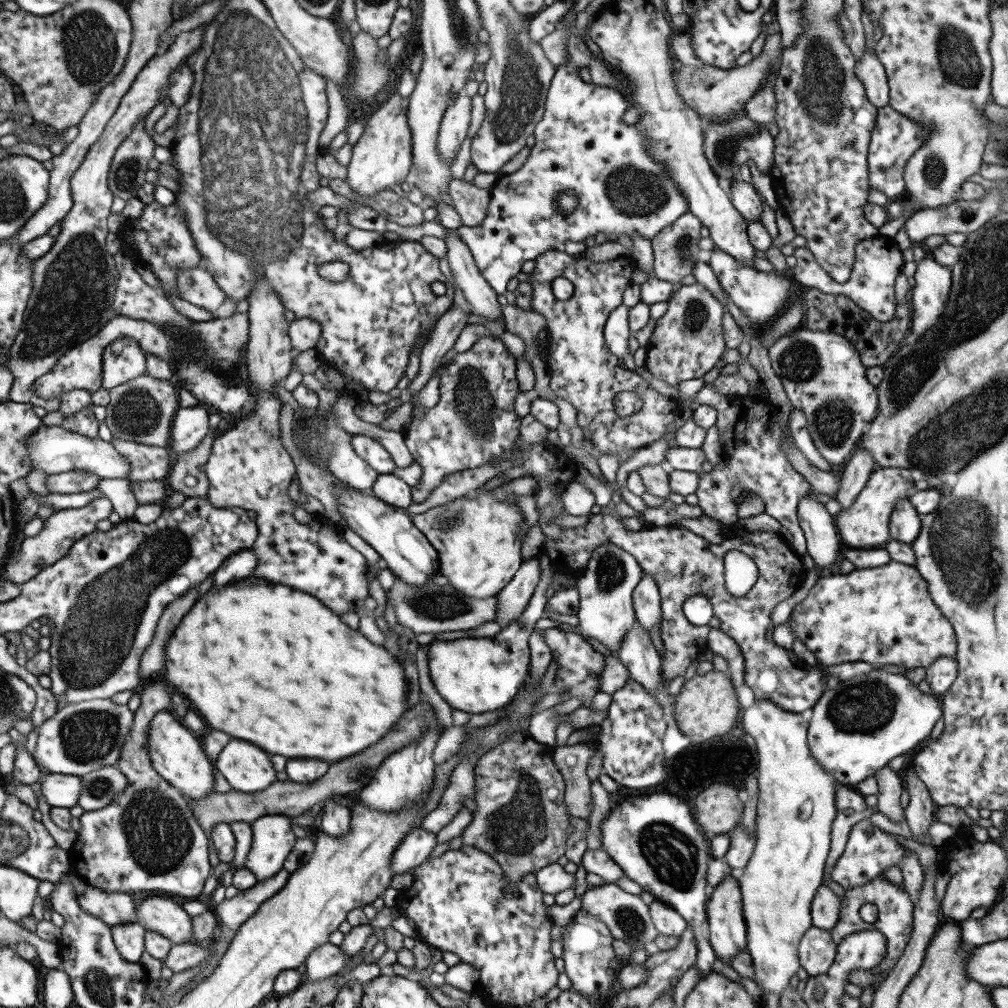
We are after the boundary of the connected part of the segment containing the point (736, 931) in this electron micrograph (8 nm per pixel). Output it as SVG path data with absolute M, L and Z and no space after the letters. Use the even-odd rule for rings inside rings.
M737 875L723 876L721 882L708 894L705 902L706 921L709 929L708 941L713 948L715 958L721 962L730 964L731 958L745 949L745 921L741 910L740 888L737 882Z

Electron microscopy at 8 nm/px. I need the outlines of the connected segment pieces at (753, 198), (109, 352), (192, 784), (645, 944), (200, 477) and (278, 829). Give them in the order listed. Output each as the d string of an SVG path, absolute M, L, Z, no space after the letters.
M739 178L731 180L728 196L731 205L739 212L739 215L746 223L753 223L760 220L764 203L759 199L751 183L744 182Z
M125 337L110 342L101 354L101 388L112 389L118 384L145 372L144 352L135 340Z
M170 710L155 712L149 720L147 730L147 753L151 767L171 786L192 800L201 800L213 792L213 762L210 761L200 746L200 738L193 736Z
M615 883L601 884L591 889L587 888L581 895L580 910L601 920L609 929L612 938L625 941L631 947L631 952L638 948L648 951L648 954L653 951L652 947L658 932L651 922L647 904L639 898L639 895L627 893Z
M209 428L208 433L191 452L179 456L174 461L165 476L171 492L181 492L186 498L199 498L207 494L209 484L204 473L204 466L209 456L211 443L217 434L216 429Z
M279 814L260 816L251 822L251 846L243 868L257 878L257 883L279 872L293 848L296 838L290 822L289 816Z

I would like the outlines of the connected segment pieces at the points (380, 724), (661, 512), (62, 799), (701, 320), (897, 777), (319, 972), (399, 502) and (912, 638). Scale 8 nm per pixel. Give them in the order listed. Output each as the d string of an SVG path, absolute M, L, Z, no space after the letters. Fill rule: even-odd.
M243 578L207 592L177 624L165 648L165 680L183 692L207 726L285 758L339 762L379 742L401 718L407 682L401 664L381 646L347 628L313 596Z
M665 500L659 506L646 507L641 514L648 527L665 527L672 526L681 518L699 518L703 512L698 505L674 504Z
M48 773L41 776L41 794L50 807L69 809L75 806L81 787L81 778L77 775Z
M697 282L690 285L678 285L666 300L667 309L654 324L642 369L649 387L650 376L663 380L670 386L676 386L683 380L701 379L703 374L721 358L726 351L721 317L725 310L711 292Z
M883 766L875 771L877 779L877 806L874 810L887 816L889 820L897 823L905 823L903 809L900 805L901 791L903 790L902 777L898 772L891 770L888 766Z
M328 942L316 946L307 955L307 959L303 961L303 964L305 964L303 976L305 978L302 978L302 982L317 982L327 977L333 977L353 957L355 957L355 954L353 956L345 956L339 946Z
M393 473L378 475L371 489L375 498L397 509L404 510L411 504L410 486Z
M894 561L879 567L853 569L848 574L819 578L807 596L793 607L788 620L774 628L772 637L775 644L786 649L791 648L794 639L799 640L813 652L818 665L824 666L861 661L874 667L927 668L937 657L955 658L956 653L952 626L930 600L926 583L912 565Z

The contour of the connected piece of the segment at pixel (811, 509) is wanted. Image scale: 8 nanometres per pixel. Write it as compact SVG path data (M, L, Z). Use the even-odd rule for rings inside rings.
M809 490L797 501L796 517L804 534L806 554L813 559L815 569L819 570L835 561L843 545L838 538L834 516L813 497L814 494L813 490Z

